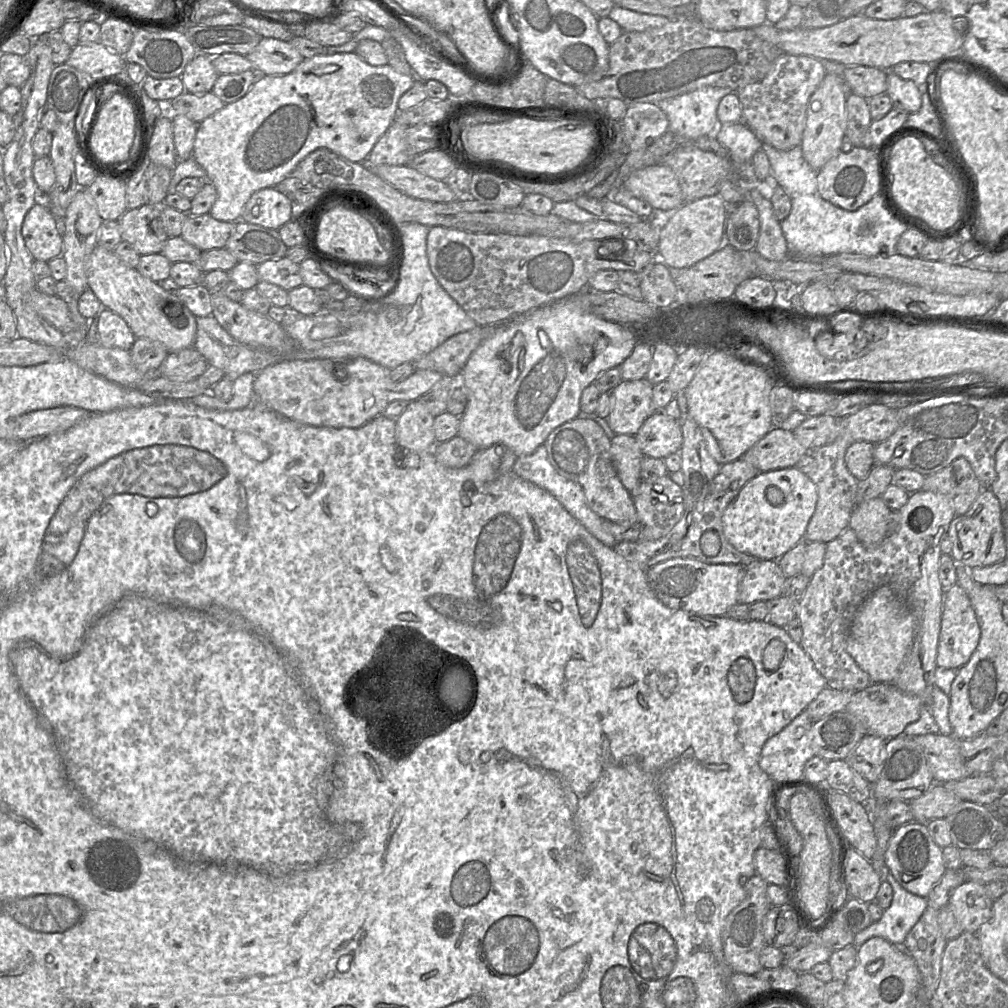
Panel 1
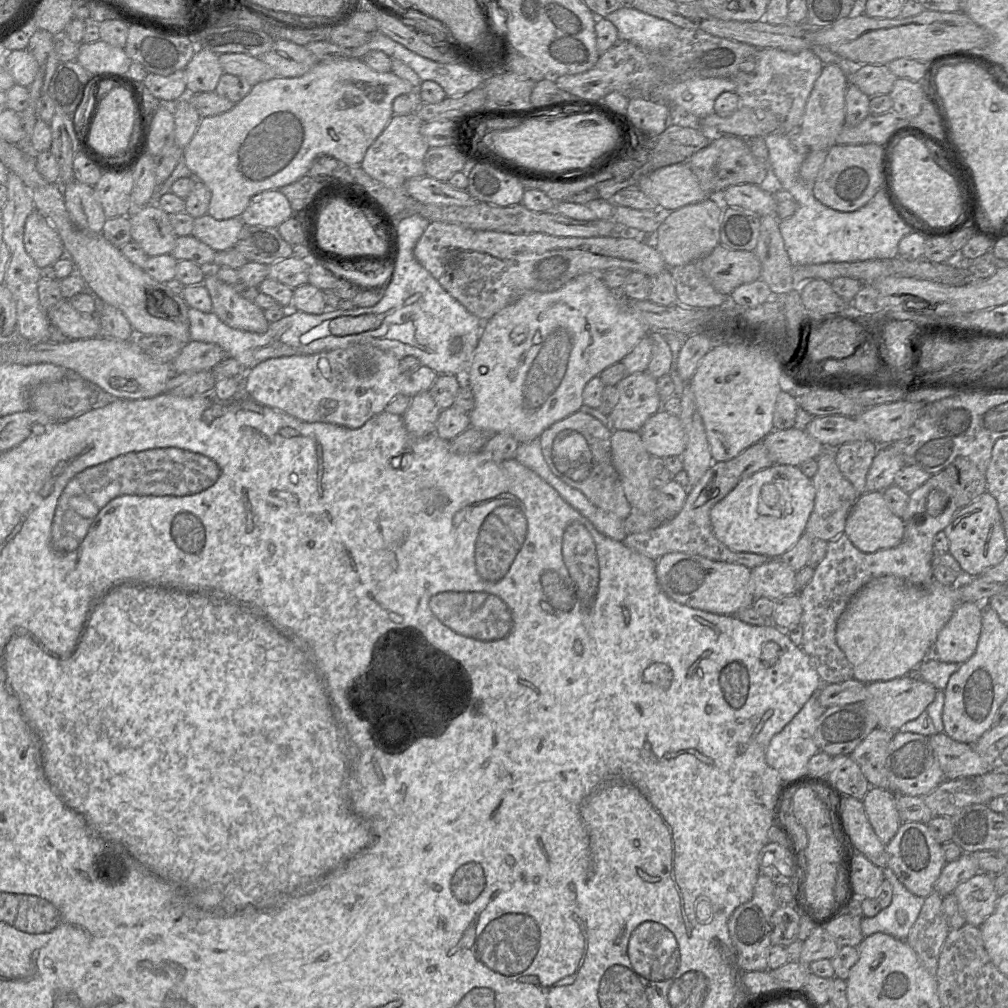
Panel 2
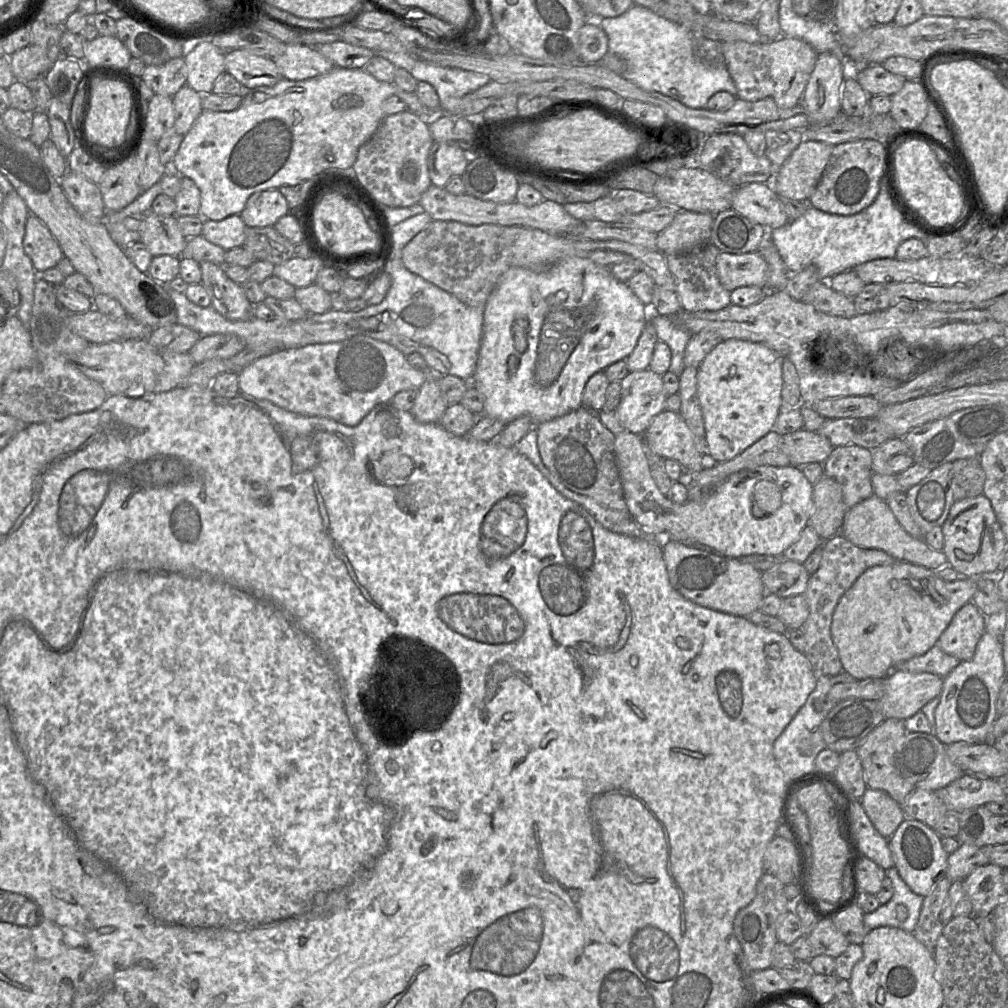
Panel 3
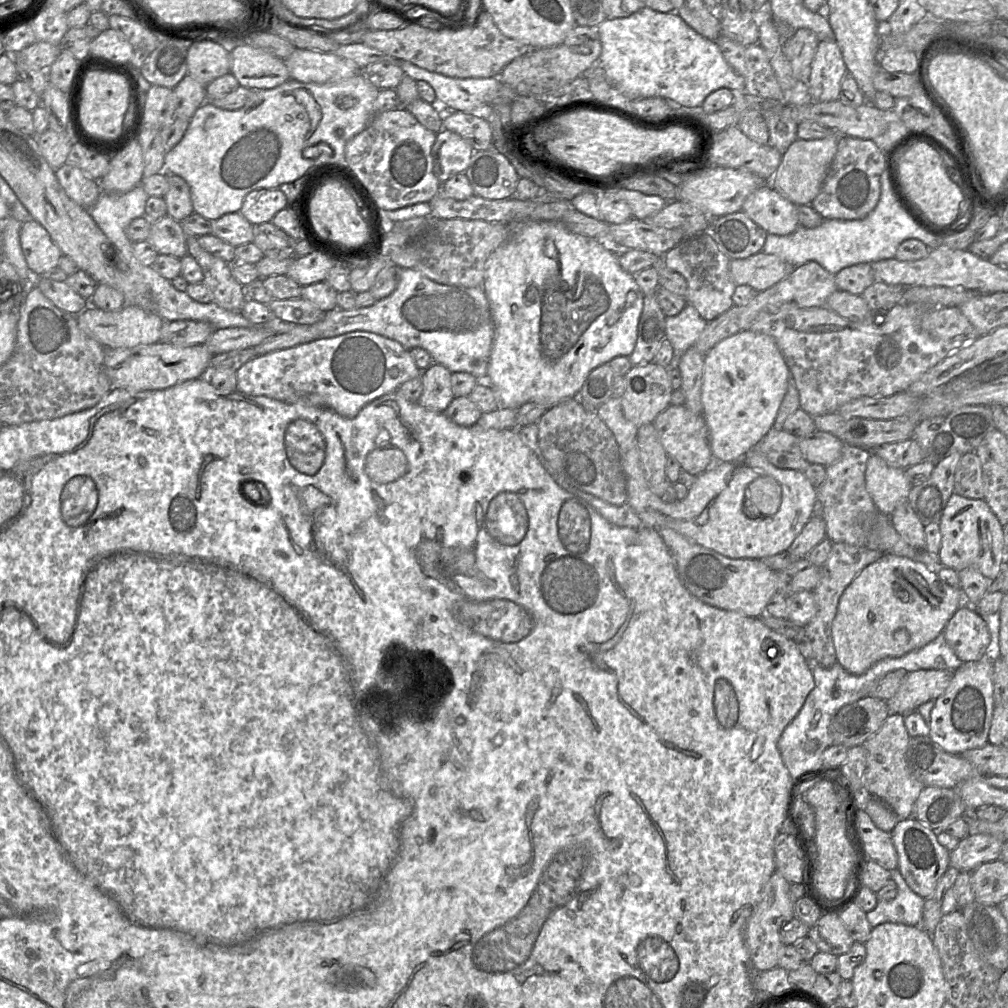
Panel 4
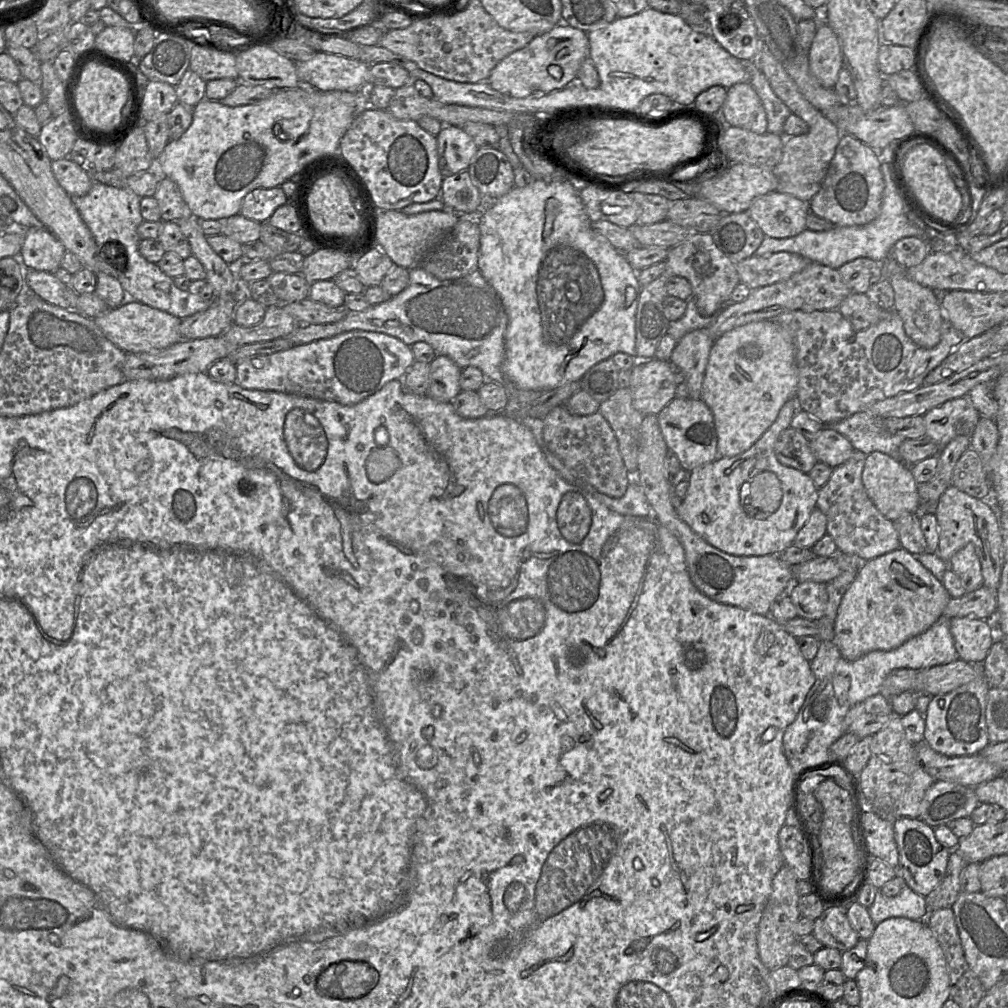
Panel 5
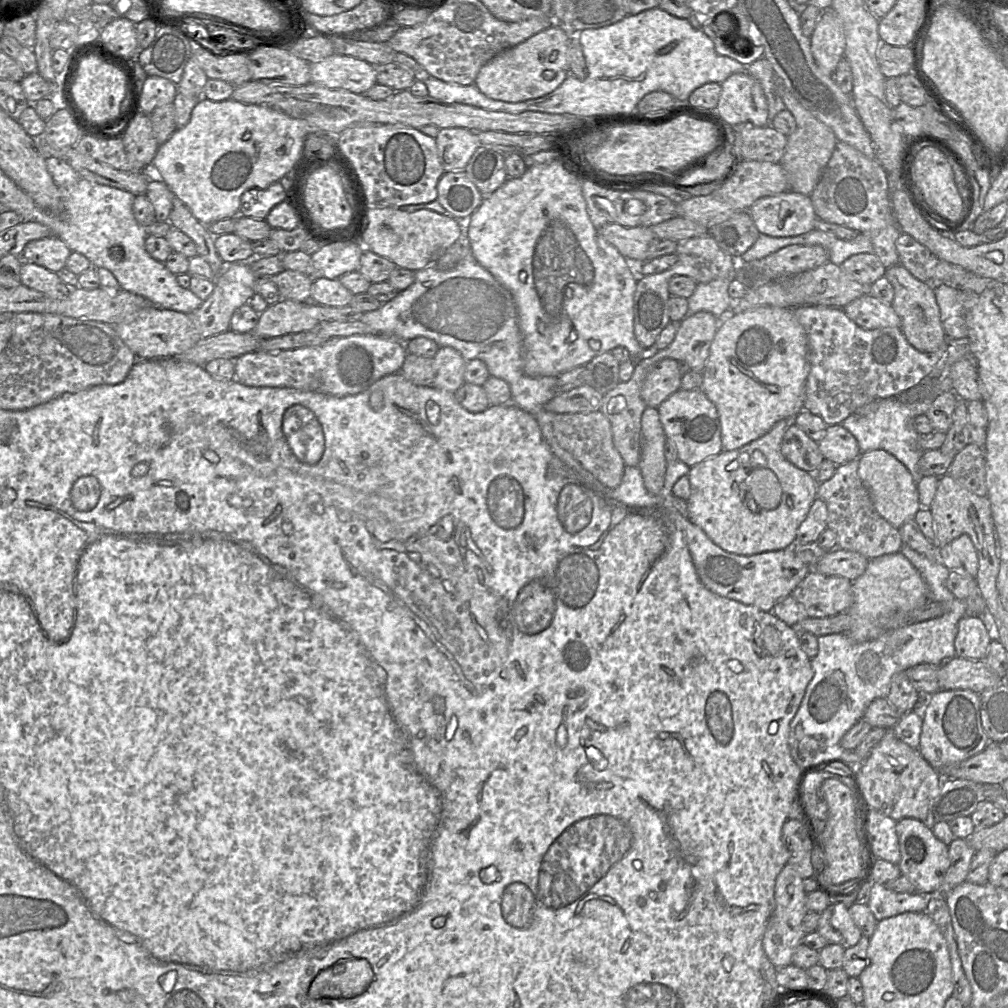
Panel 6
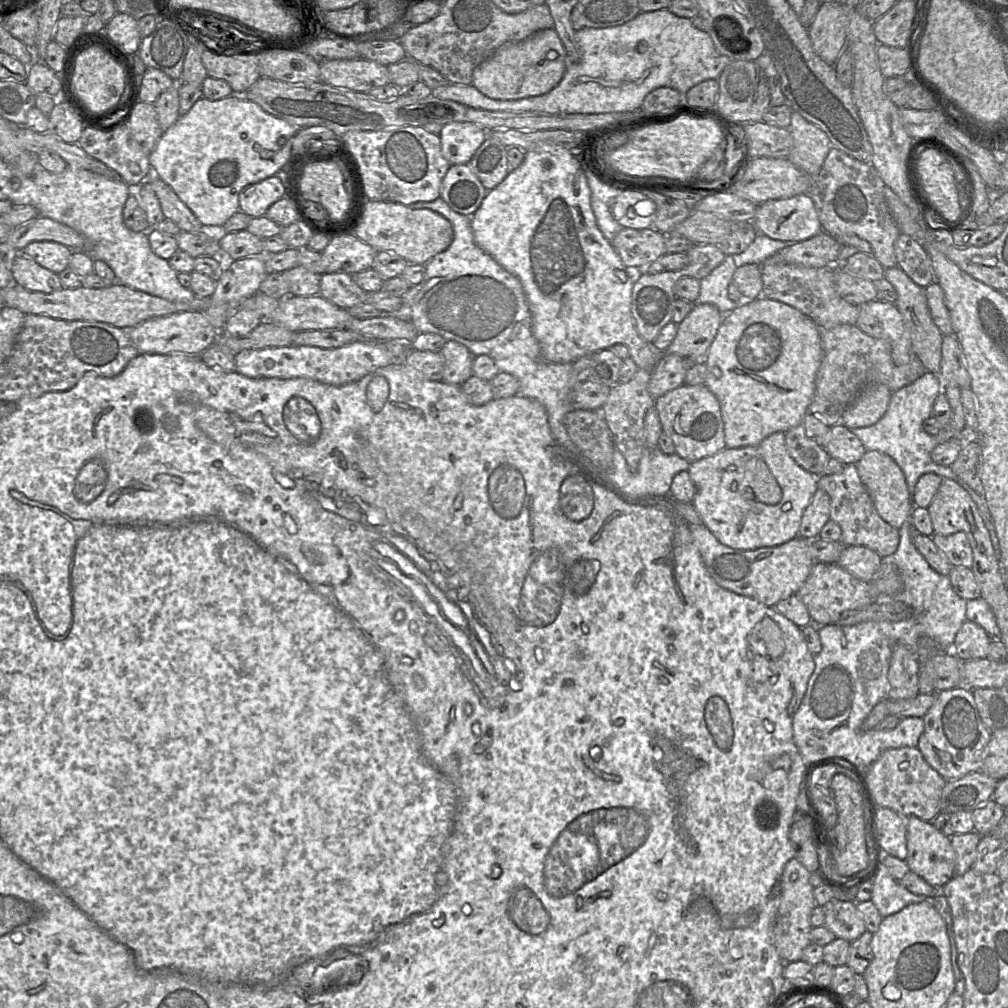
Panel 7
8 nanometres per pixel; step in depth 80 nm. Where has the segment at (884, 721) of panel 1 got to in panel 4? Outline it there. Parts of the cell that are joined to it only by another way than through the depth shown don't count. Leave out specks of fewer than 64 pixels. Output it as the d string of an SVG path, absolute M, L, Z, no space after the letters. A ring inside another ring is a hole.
M917 670L906 674L897 693L886 701L890 714L906 716L930 700L944 694L954 672L945 670Z

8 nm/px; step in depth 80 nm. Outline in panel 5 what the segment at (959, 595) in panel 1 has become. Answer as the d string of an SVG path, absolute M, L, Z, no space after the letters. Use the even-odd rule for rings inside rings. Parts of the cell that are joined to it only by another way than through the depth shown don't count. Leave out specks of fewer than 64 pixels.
M958 617L950 620L950 631L959 659L982 664L996 641L988 623L975 617Z

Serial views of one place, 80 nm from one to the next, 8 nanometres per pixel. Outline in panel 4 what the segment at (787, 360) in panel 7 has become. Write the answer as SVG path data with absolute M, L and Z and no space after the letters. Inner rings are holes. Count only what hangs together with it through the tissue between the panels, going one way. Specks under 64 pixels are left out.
M740 331L717 343L704 357L701 400L715 462L734 461L751 450L772 428L786 394L790 370L774 339Z

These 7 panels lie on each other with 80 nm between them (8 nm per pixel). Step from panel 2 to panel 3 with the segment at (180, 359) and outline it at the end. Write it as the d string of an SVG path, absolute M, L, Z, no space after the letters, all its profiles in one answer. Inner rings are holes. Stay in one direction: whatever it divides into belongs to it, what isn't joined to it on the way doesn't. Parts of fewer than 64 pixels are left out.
M212 334L201 336L188 353L200 364L214 358L229 359L245 347L244 340L234 334Z

